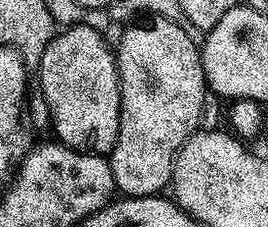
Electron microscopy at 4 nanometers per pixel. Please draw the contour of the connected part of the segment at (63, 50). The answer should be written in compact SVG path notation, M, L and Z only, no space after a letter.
M89 23L65 27L40 50L41 93L53 120L56 140L80 153L108 155L119 135L121 118L121 84L117 59L108 45Z

